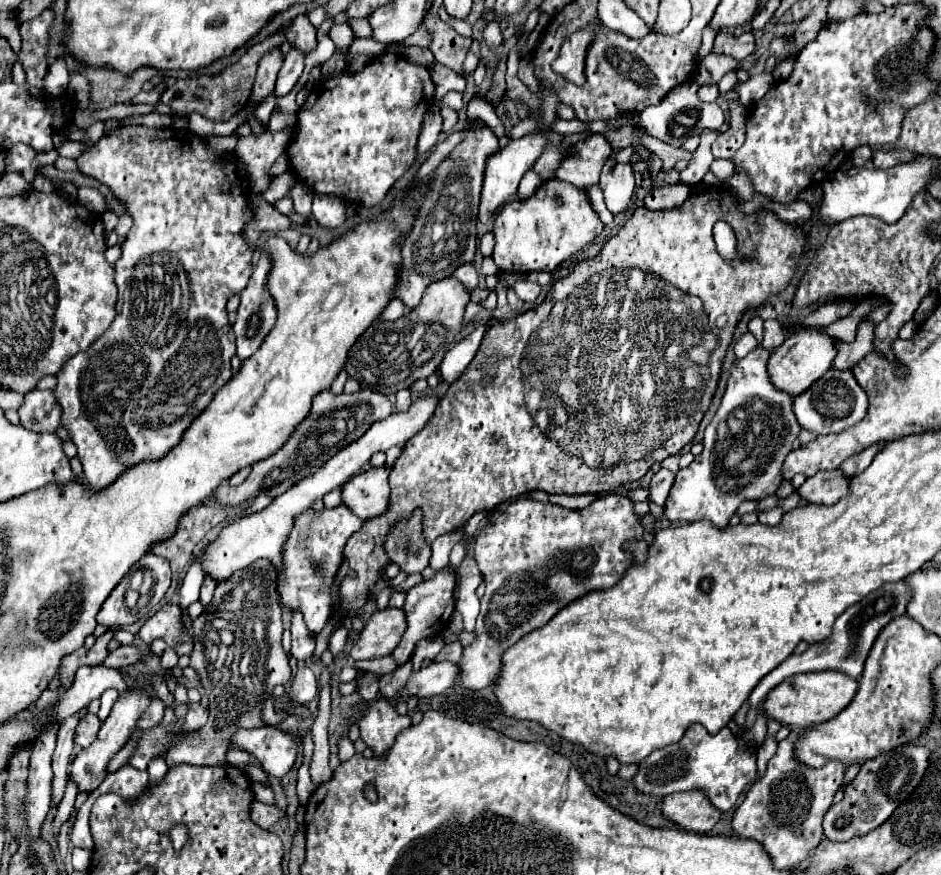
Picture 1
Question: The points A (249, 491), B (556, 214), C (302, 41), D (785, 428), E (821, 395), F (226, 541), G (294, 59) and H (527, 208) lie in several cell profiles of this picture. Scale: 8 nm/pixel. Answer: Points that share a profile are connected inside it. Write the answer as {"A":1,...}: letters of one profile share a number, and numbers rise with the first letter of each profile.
{"A":1,"B":2,"C":3,"D":4,"E":5,"F":6,"G":7,"H":2}

